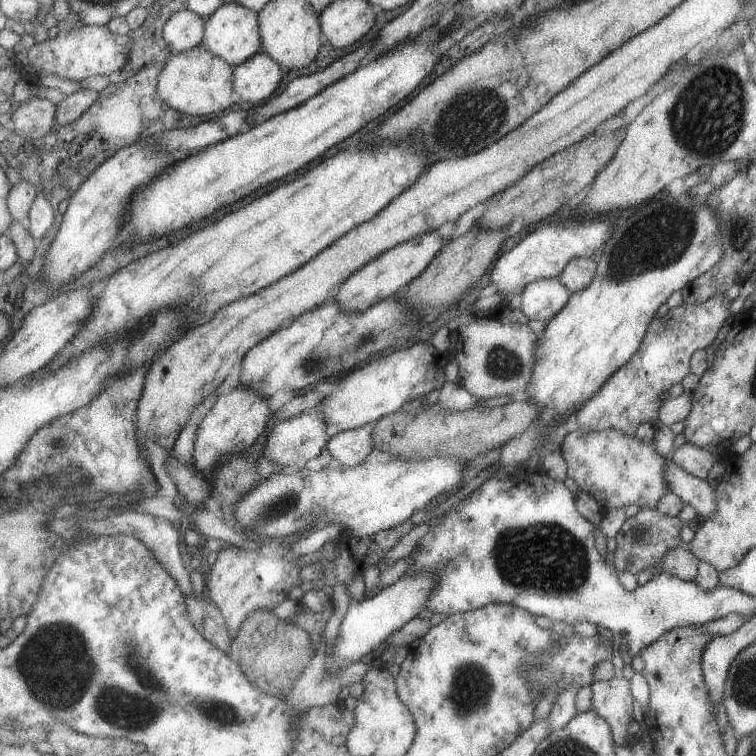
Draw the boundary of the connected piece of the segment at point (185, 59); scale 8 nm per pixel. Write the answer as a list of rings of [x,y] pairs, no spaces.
[[[204,44],[197,46],[189,51],[181,53],[174,52],[165,66],[164,72],[161,74],[158,81],[158,89],[161,98],[175,110],[183,112],[183,114],[192,116],[207,116],[212,117],[222,115],[223,110],[227,110],[229,106],[233,106],[233,92],[236,92],[234,87],[234,67],[228,64],[219,56],[209,52]]]

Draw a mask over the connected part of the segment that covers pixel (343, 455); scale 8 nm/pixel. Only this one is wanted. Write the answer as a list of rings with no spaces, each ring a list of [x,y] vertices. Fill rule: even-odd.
[[[375,423],[342,431],[331,437],[329,448],[331,455],[347,467],[357,467],[365,463],[365,458],[375,448]]]

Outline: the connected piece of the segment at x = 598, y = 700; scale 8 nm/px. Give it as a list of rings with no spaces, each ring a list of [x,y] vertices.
[[[623,676],[621,678],[612,677],[607,681],[593,681],[590,684],[591,694],[591,709],[599,718],[603,718],[609,726],[612,734],[612,740],[615,745],[622,747],[630,747],[632,741],[627,736],[627,728],[629,723],[632,721],[632,705],[631,692],[629,688],[629,681]]]

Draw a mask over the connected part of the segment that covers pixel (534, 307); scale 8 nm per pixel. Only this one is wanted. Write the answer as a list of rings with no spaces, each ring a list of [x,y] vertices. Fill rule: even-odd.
[[[556,278],[529,282],[514,300],[520,313],[527,319],[543,321],[551,319],[569,300],[567,288]]]

